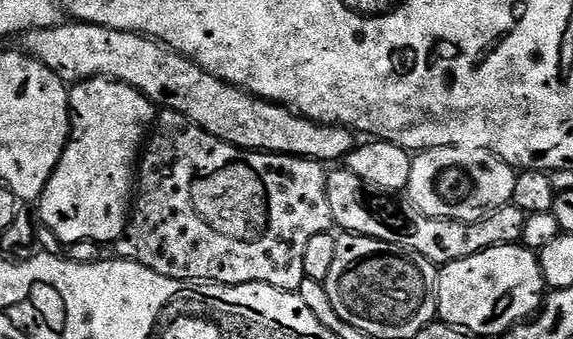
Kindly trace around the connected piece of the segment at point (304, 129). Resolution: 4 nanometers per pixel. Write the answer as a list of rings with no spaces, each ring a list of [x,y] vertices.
[[[69,20],[55,28],[28,30],[23,36],[23,42],[25,42],[23,49],[26,54],[47,64],[47,68],[51,68],[67,84],[86,82],[92,78],[114,78],[116,82],[131,84],[131,88],[143,92],[150,98],[154,106],[187,115],[195,125],[203,128],[211,136],[232,146],[238,146],[240,150],[259,150],[266,154],[289,154],[293,158],[309,158],[312,162],[337,164],[340,163],[337,162],[340,158],[341,161],[348,159],[355,145],[354,131],[348,130],[346,126],[324,126],[318,122],[312,122],[309,118],[304,118],[295,110],[288,110],[286,106],[281,106],[278,102],[256,98],[255,95],[248,94],[246,90],[240,90],[238,86],[216,78],[202,66],[181,54],[176,54],[168,46],[156,42],[154,38],[148,38],[146,34]]]

